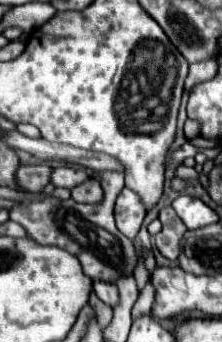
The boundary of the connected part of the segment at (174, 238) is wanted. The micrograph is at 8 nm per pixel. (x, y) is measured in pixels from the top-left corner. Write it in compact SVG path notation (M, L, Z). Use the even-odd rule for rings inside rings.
M172 207L160 209L158 219L162 221L162 231L156 235L156 247L160 253L172 261L176 261L180 251L180 241L186 231L186 225L180 221L180 217L174 213Z

